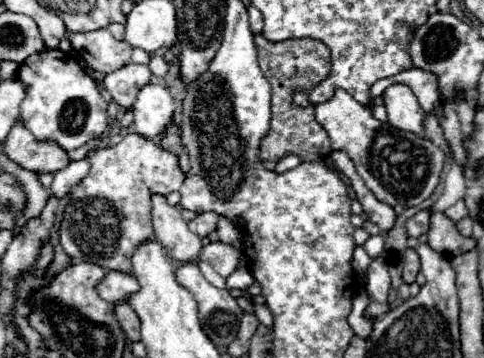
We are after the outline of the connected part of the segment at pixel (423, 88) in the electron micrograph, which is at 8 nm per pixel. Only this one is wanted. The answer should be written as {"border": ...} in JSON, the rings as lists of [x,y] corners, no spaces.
{"border":[[[408,69],[408,71],[402,71],[394,77],[388,77],[388,79],[382,79],[378,81],[374,87],[372,87],[372,95],[380,95],[388,85],[394,85],[394,83],[400,83],[400,85],[406,85],[412,89],[412,93],[416,95],[418,103],[422,105],[422,109],[426,113],[434,113],[434,107],[438,107],[438,99],[440,99],[440,91],[438,91],[438,77],[430,71],[424,71],[424,69]]]}

